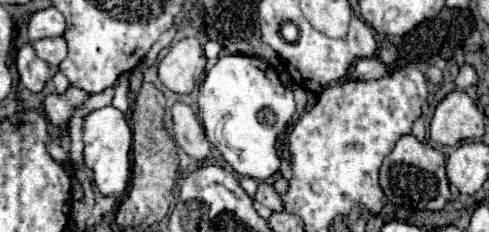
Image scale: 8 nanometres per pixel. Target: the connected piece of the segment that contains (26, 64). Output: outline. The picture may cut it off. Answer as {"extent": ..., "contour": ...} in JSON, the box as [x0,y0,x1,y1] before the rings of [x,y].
{"extent":[17,45,49,93],"contour":[[[25,45],[23,49],[17,51],[17,71],[21,77],[21,83],[31,91],[31,93],[41,93],[47,79],[49,79],[49,65],[43,63],[33,51],[31,45]]]}

